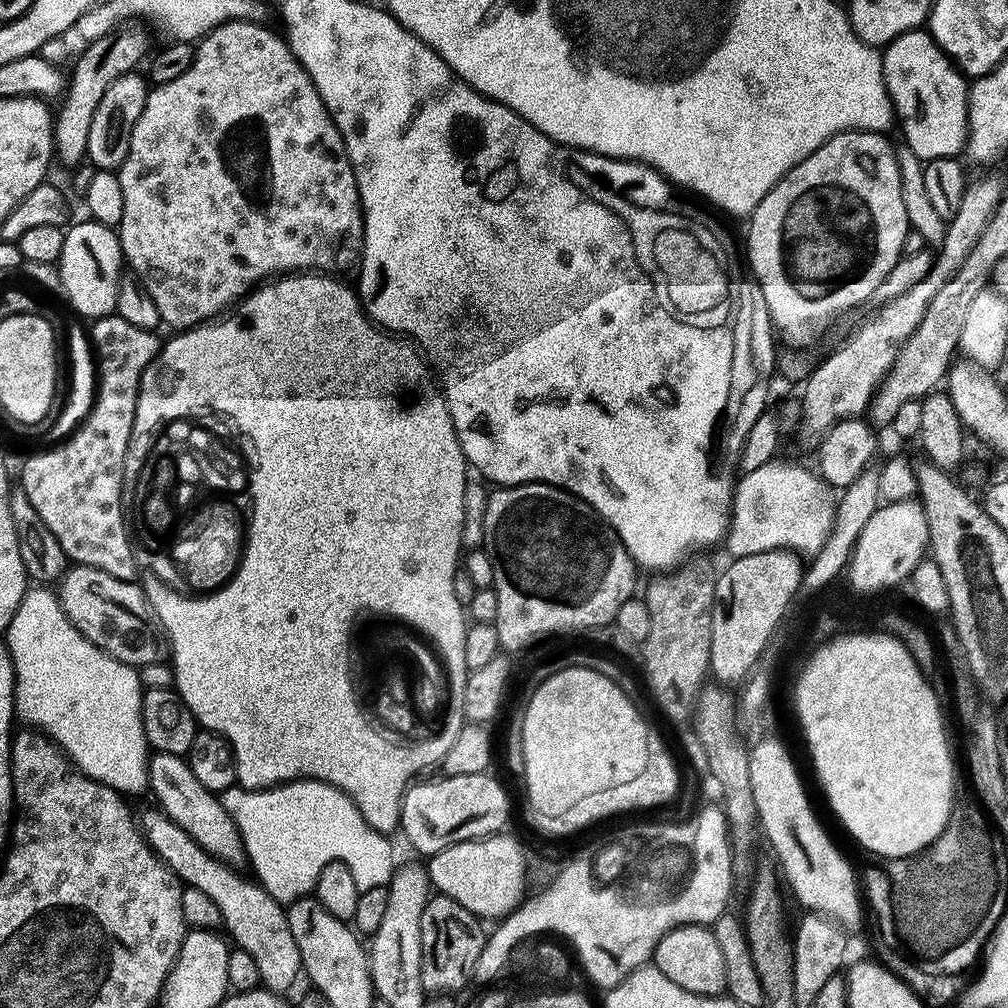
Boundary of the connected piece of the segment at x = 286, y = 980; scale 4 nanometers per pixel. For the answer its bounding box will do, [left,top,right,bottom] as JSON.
[142,812,302,993]

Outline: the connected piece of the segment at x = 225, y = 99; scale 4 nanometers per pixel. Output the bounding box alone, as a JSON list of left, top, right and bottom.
[118,20,362,330]

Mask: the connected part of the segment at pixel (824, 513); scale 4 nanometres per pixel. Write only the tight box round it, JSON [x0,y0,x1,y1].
[724,458,836,559]

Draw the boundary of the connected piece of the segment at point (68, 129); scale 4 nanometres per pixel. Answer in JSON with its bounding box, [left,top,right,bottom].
[52,26,149,170]

